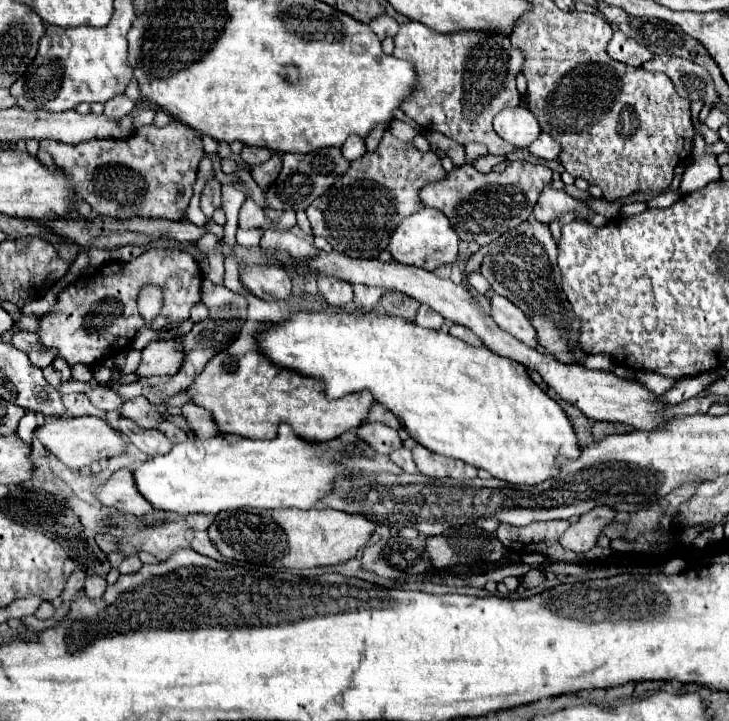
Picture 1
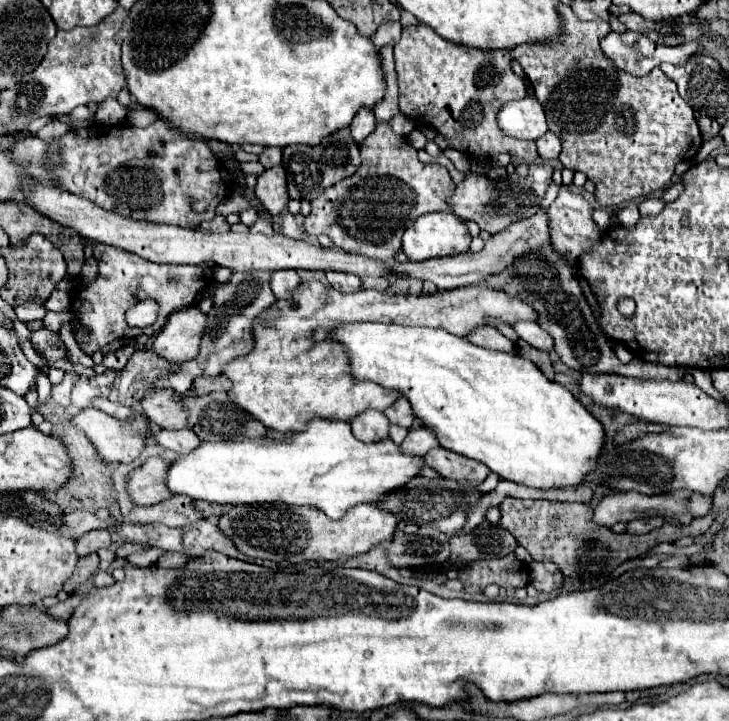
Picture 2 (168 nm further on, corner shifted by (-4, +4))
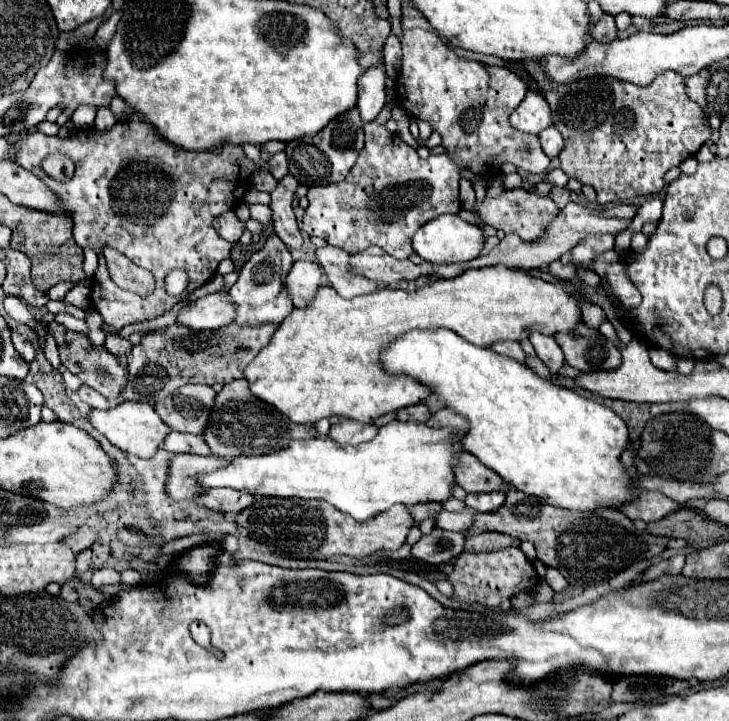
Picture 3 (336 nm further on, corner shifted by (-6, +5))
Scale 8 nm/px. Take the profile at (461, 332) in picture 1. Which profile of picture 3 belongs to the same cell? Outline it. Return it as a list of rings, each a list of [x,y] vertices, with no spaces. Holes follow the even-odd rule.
[[[497,341],[491,345],[491,349],[495,353],[501,353],[501,355],[507,355],[507,357],[513,357],[513,359],[525,363],[525,351],[521,349],[521,345],[517,341]]]

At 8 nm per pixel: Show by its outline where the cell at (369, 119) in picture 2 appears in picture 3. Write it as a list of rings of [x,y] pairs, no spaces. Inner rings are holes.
[[[379,65],[367,69],[367,73],[359,79],[357,109],[361,113],[363,123],[375,121],[383,105],[385,105],[385,69],[383,65]]]

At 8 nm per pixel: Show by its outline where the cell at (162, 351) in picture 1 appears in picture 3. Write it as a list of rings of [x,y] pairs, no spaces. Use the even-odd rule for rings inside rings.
[[[213,293],[185,305],[175,323],[193,331],[215,331],[233,323],[233,319],[235,307],[231,305],[229,295]]]

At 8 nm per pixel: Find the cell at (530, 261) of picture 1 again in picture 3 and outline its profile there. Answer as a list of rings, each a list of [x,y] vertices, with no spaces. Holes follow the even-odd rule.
[[[579,321],[571,333],[555,333],[555,341],[563,349],[565,361],[583,373],[619,367],[619,349],[597,329],[587,327],[583,321]]]

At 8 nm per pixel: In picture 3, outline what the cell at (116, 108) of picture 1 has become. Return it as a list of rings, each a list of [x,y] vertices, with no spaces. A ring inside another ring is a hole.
[[[99,107],[97,109],[97,119],[95,119],[95,127],[99,131],[105,131],[105,129],[111,129],[113,125],[117,123],[117,117],[113,115],[113,111],[109,107]]]

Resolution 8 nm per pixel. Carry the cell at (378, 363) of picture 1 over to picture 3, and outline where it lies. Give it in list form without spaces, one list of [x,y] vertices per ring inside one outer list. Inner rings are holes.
[[[413,329],[381,349],[383,371],[389,375],[407,375],[419,379],[445,409],[467,419],[469,427],[461,435],[463,451],[475,455],[483,465],[491,467],[505,483],[535,495],[549,505],[587,511],[597,507],[617,507],[631,501],[631,477],[621,467],[619,457],[629,441],[627,425],[609,407],[599,405],[573,389],[565,389],[549,379],[539,377],[531,367],[507,355],[499,355],[489,347],[477,347],[449,329]]]

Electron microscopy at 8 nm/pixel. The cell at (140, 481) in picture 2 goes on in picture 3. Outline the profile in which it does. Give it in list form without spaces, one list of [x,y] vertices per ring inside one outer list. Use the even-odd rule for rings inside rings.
[[[175,455],[169,463],[165,491],[167,497],[173,501],[185,501],[193,499],[197,493],[203,491],[203,487],[197,485],[195,475],[215,471],[219,467],[227,465],[227,459],[215,457],[215,455]]]

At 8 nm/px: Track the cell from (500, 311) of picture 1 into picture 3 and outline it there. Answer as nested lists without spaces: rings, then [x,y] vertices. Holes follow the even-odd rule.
[[[535,331],[529,333],[529,341],[531,341],[531,345],[535,347],[537,357],[551,369],[551,373],[557,373],[559,367],[561,367],[563,361],[565,361],[565,359],[563,359],[563,351],[561,351],[561,347],[557,345],[557,341],[555,341],[553,337],[549,337],[549,335],[535,333]]]

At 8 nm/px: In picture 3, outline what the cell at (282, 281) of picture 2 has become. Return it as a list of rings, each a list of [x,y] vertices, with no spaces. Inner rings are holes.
[[[311,261],[293,263],[285,285],[295,307],[305,307],[313,301],[315,291],[319,287],[319,279],[321,279],[321,269],[317,263]]]

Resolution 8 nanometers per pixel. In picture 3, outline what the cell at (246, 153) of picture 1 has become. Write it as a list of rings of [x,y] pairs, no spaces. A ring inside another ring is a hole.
[[[275,153],[275,155],[271,155],[271,159],[267,161],[267,167],[269,167],[269,171],[271,171],[271,175],[273,175],[275,179],[285,177],[285,175],[287,175],[287,157],[285,157],[285,153]]]

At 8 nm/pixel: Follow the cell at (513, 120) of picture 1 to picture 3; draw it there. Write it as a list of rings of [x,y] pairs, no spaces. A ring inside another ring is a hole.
[[[529,91],[521,105],[509,115],[511,127],[523,131],[523,133],[541,133],[543,129],[551,127],[551,111],[543,95]]]

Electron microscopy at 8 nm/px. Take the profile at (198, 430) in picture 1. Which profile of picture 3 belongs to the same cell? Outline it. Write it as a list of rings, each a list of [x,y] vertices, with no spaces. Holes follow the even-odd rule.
[[[237,379],[223,385],[221,393],[217,393],[215,397],[215,405],[211,409],[211,417],[203,433],[203,439],[209,445],[211,453],[225,459],[233,459],[237,455],[261,455],[279,451],[293,439],[309,439],[309,437],[315,437],[313,425],[291,423],[277,409],[253,397],[245,379]]]

